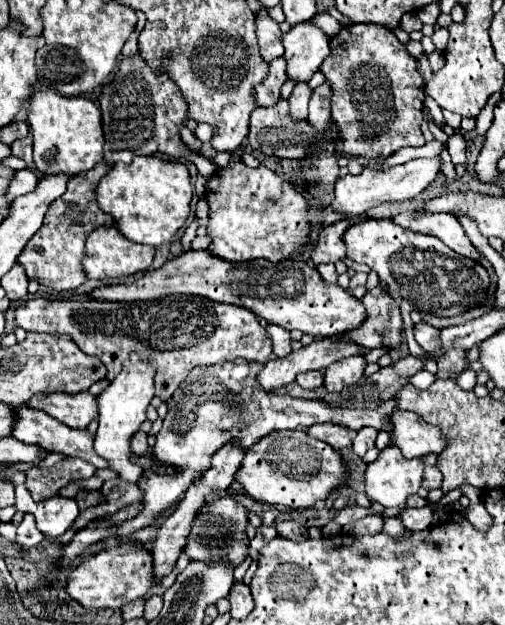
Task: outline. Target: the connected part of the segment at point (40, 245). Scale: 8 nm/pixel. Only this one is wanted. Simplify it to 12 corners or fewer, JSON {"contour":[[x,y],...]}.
{"contour":[[93,174],[71,178],[19,254],[29,280],[57,292],[85,282],[95,228],[113,224]]}

